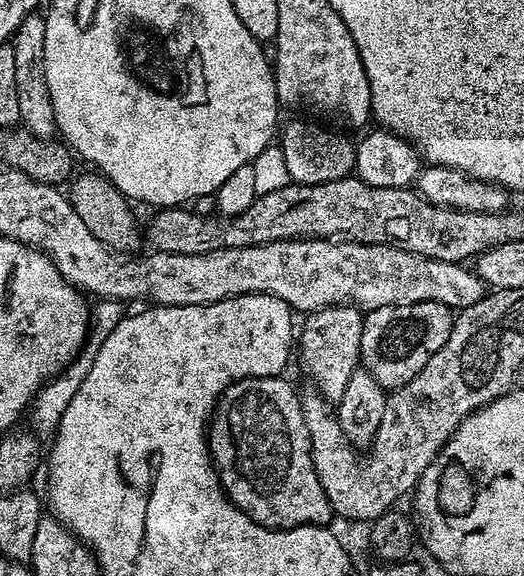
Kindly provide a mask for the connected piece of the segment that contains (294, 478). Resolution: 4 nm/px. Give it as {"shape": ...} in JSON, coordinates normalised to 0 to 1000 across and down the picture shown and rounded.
{"shape":[[[513,651],[445,665],[408,707],[397,767],[424,851],[481,905],[532,922],[632,906],[630,872],[595,807],[576,696],[546,655]]]}

